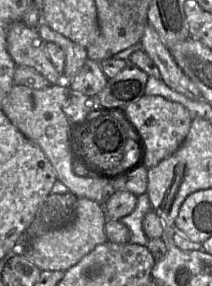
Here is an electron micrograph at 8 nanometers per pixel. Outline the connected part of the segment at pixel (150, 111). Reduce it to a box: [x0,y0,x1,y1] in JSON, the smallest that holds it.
[125,95,192,167]

